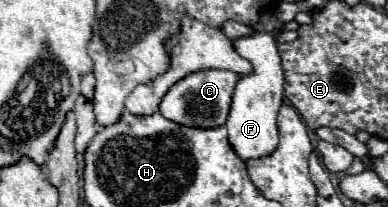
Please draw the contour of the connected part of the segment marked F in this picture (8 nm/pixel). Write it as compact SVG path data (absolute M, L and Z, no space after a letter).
M256 32L250 38L238 38L234 40L234 46L240 56L244 56L252 66L254 72L248 76L242 76L236 84L232 106L228 114L228 140L234 152L240 156L242 162L270 156L278 146L278 128L276 128L276 116L284 102L284 72L280 66L280 56L276 48L276 40L272 34Z

